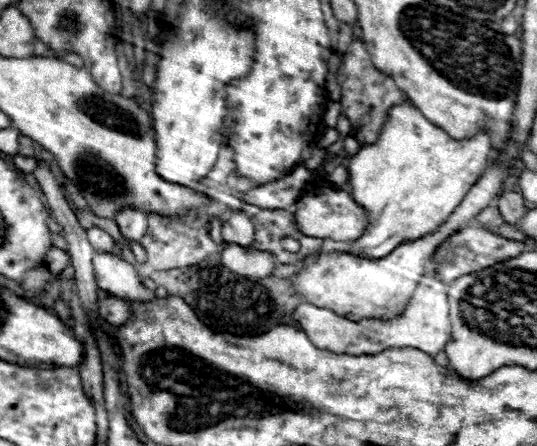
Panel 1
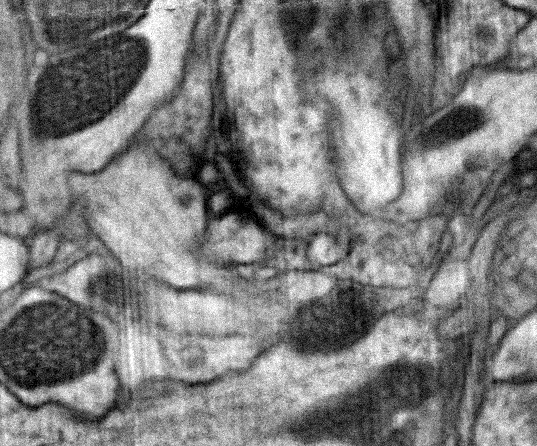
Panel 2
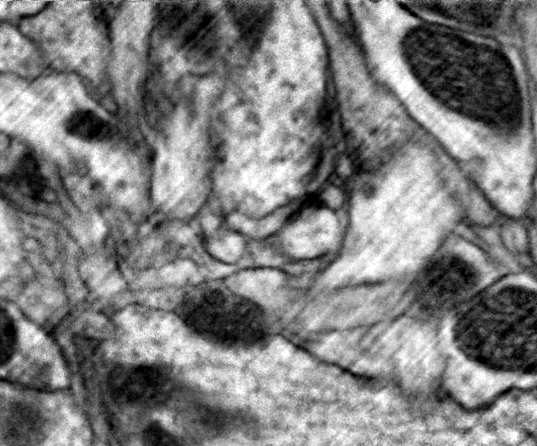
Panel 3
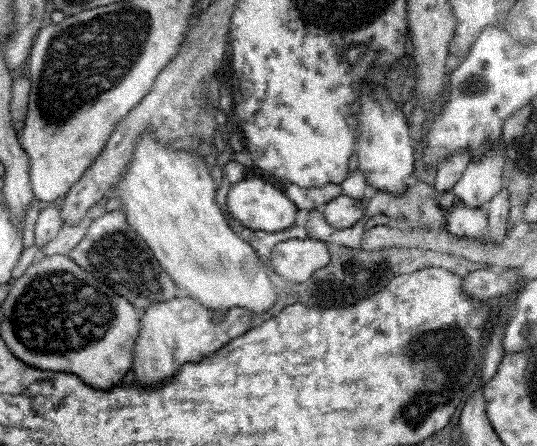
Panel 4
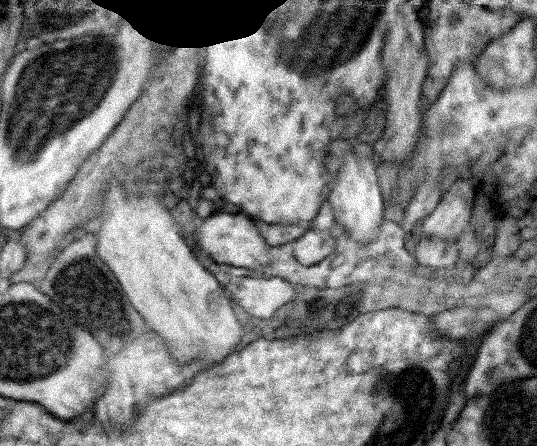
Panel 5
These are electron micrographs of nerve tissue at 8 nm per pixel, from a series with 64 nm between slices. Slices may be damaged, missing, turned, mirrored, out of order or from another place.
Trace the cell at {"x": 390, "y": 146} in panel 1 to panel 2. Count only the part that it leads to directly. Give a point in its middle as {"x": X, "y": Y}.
{"x": 153, "y": 223}

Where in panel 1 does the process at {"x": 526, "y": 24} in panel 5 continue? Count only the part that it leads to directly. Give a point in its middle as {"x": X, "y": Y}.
{"x": 11, "y": 36}

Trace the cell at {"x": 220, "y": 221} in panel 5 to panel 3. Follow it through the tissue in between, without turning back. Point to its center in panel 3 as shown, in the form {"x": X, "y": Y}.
{"x": 315, "y": 231}

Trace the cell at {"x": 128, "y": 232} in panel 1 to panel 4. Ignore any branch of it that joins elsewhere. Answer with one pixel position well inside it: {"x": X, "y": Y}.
{"x": 450, "y": 173}

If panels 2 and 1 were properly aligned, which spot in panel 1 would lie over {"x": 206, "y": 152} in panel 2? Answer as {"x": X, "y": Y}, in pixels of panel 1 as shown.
{"x": 347, "y": 124}

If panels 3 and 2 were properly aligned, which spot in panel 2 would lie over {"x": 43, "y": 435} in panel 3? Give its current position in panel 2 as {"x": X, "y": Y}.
{"x": 522, "y": 427}

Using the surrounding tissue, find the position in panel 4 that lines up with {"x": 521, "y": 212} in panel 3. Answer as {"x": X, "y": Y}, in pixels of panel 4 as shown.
{"x": 43, "y": 193}

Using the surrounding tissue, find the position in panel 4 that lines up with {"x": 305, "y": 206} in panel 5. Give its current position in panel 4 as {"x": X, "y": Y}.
{"x": 337, "y": 169}

